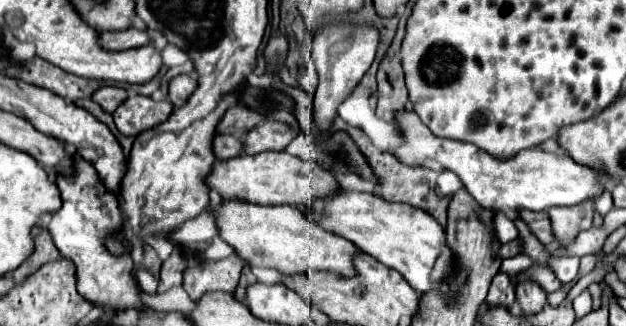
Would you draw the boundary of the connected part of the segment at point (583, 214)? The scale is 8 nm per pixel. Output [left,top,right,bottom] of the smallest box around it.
[547,200,595,246]

